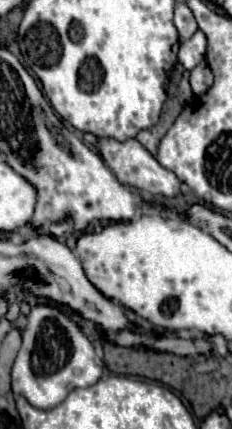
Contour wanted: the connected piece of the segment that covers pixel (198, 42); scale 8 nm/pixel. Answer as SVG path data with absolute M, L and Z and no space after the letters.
M198 30L190 40L180 44L178 62L186 70L192 70L192 68L196 68L204 60L204 54L206 54L206 36Z

